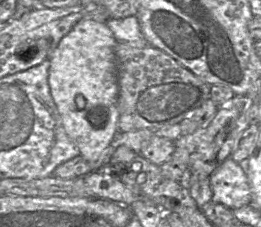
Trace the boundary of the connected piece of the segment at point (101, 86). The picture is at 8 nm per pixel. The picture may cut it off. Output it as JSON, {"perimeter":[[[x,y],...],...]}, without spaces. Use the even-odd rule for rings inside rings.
{"perimeter":[[[83,19],[59,41],[49,57],[48,84],[51,96],[61,116],[62,124],[69,138],[76,144],[80,154],[91,166],[92,171],[101,171],[107,166],[113,150],[111,142],[118,131],[118,78],[115,56],[117,40],[104,22]]]}

